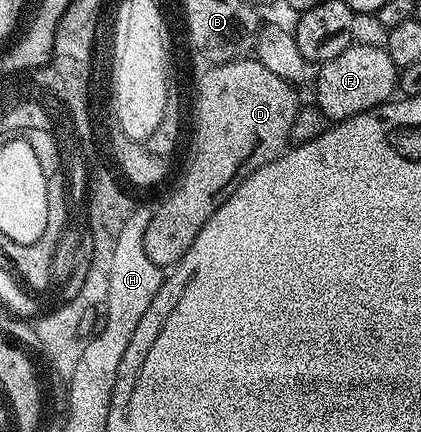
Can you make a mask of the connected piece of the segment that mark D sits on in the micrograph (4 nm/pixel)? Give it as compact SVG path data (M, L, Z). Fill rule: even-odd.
M259 59L251 64L234 64L230 62L221 68L219 71L211 72L210 76L207 76L206 80L203 80L203 92L200 95L201 99L201 158L196 162L195 167L191 169L191 174L187 176L187 179L179 180L176 183L176 188L172 190L167 196L167 201L158 209L157 207L152 211L151 221L146 230L145 236L145 252L149 254L149 258L153 258L153 262L158 268L164 270L170 270L178 264L180 258L193 246L193 242L199 238L199 235L205 231L209 218L215 216L217 209L222 208L225 201L231 199L231 195L238 192L239 187L245 184L250 176L255 175L255 172L259 168L266 168L275 160L279 159L281 153L288 147L290 141L290 131L293 130L294 119L297 118L297 114L301 107L301 101L296 89L285 78L277 78L277 74L273 74L273 70L269 70L264 66Z

